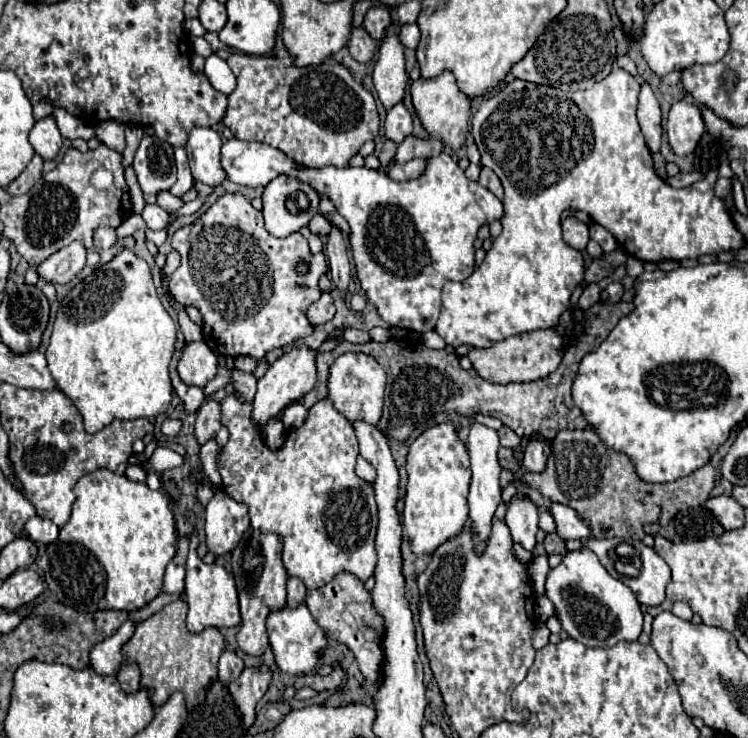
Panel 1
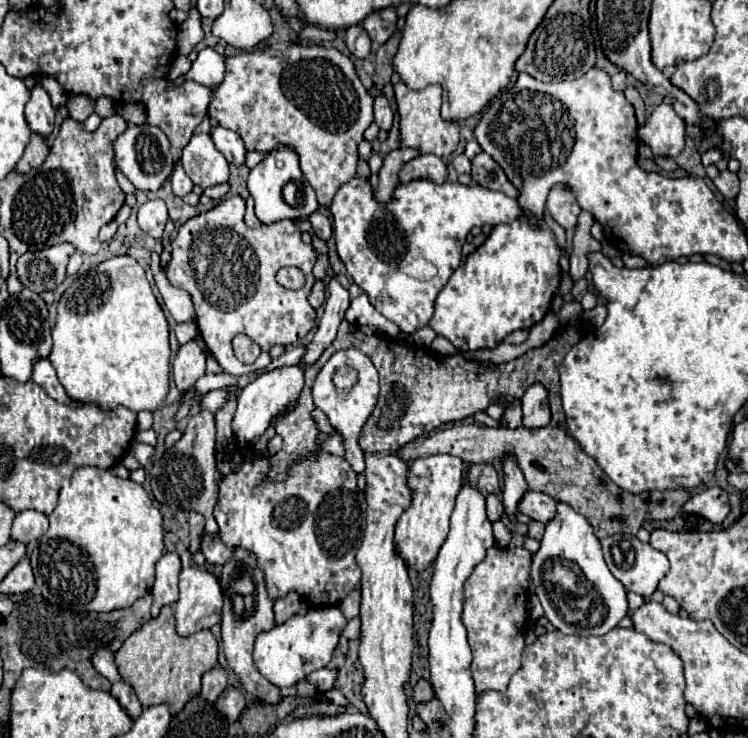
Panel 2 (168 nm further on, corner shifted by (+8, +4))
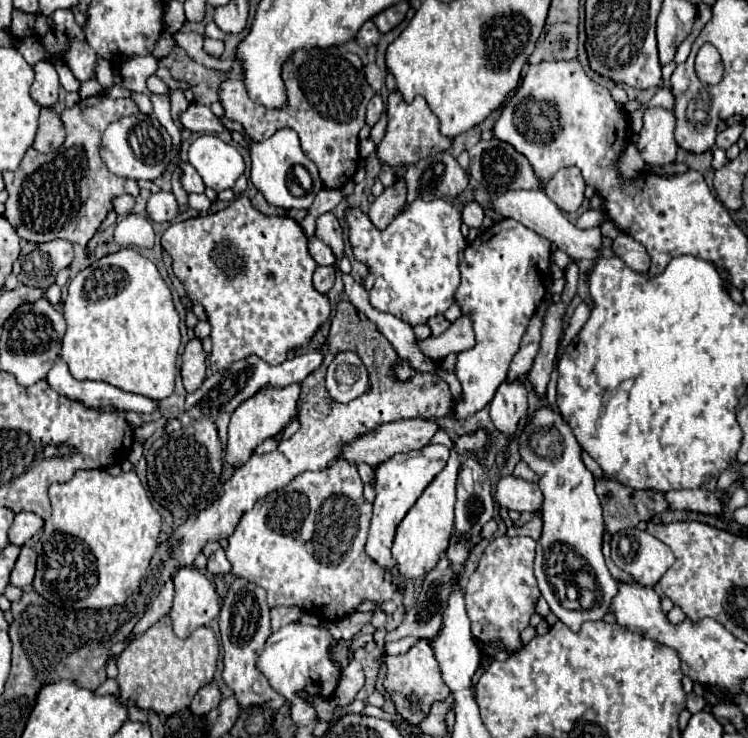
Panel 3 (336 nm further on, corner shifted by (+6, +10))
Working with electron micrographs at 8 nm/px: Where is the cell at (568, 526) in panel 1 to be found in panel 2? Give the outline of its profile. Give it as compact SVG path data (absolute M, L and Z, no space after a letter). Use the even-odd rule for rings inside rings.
M525 491L525 495L521 497L521 503L519 503L519 511L535 521L547 523L555 515L555 501L545 493Z

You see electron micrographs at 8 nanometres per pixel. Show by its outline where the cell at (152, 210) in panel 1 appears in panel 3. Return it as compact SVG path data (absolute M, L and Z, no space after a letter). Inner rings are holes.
M165 191L153 193L147 201L147 213L149 213L149 219L155 223L167 223L167 221L177 219L179 211L177 211L175 195L165 193Z

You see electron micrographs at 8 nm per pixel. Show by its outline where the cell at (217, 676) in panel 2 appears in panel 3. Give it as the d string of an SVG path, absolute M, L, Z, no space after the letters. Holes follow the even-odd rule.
M211 681L205 687L201 687L199 693L195 695L195 699L191 703L191 711L195 715L205 715L211 709L215 709L215 705L219 705L219 701L221 701L221 691L219 691L217 683Z

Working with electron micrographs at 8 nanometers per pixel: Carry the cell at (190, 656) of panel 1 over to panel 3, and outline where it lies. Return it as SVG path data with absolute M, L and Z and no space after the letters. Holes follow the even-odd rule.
M161 617L143 635L133 639L117 657L117 683L121 701L135 699L141 709L155 711L159 715L173 715L189 707L191 699L201 685L213 679L219 659L219 643L211 627L195 629L187 639L177 639L169 617Z

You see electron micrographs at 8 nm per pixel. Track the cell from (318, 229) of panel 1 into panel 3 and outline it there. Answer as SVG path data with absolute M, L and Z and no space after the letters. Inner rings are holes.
M325 213L317 219L315 235L333 249L337 259L343 257L343 229L341 229L341 225L333 213Z

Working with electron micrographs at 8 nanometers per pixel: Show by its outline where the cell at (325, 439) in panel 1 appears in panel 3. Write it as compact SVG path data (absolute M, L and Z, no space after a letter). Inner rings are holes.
M337 459L327 469L297 475L289 485L259 499L251 511L243 513L229 537L227 559L233 565L233 575L255 581L267 591L269 607L299 605L305 613L337 621L353 613L363 599L389 601L395 595L391 583L383 579L383 569L363 553L369 521L371 503L363 497L363 481L357 467L345 459Z

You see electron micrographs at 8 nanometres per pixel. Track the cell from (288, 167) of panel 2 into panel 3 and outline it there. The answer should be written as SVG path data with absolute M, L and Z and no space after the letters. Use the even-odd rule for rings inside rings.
M279 129L273 137L269 137L263 143L251 143L251 181L253 185L259 189L259 193L263 193L263 197L267 199L269 205L281 207L281 209L309 209L313 203L313 197L323 189L321 181L319 181L319 173L313 161L309 161L299 145L299 137L293 129ZM293 165L303 165L311 177L313 177L313 189L311 193L303 195L303 197L295 197L289 193L287 189L287 175L291 173Z

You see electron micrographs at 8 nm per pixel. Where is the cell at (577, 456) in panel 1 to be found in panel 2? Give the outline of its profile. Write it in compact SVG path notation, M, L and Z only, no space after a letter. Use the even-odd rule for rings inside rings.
M479 423L471 425L453 425L447 429L441 429L425 439L419 439L415 447L403 447L397 451L397 455L405 461L413 461L417 457L437 455L437 453L449 453L459 459L463 459L467 465L471 463L491 463L493 459L501 459L505 453L515 453L517 463L525 475L525 481L529 489L541 491L551 495L557 501L569 503L575 511L585 515L589 523L595 527L595 535L599 539L613 535L613 533L625 533L635 535L645 519L673 519L677 513L681 513L681 507L689 499L689 491L675 489L675 491L649 491L641 495L631 495L623 489L619 489L595 463L593 457L583 453L579 443L557 425L547 425L539 429L491 429L483 427Z

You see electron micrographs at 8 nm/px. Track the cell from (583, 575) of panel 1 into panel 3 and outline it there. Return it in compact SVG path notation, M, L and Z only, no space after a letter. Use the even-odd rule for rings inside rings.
M541 407L535 417L527 421L523 435L519 437L519 451L523 461L541 475L539 487L545 495L541 507L543 533L537 541L535 557L539 591L559 621L575 631L585 621L603 619L609 613L613 597L619 593L619 583L609 573L601 551L605 525L601 505L593 489L595 477L581 461L581 447L569 425L549 407ZM567 585L573 585L579 591L579 599L569 601L565 597Z

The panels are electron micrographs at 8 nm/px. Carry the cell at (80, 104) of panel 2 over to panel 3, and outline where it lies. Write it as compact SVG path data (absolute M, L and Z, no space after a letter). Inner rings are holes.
M91 79L91 81L85 81L81 83L81 89L79 89L79 97L81 99L87 99L87 97L97 97L103 93L103 87L97 83L97 79Z

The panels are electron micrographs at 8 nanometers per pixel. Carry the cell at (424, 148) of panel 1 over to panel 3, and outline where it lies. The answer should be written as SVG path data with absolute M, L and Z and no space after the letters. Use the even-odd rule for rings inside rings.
M399 175L399 179L387 187L373 203L371 203L371 209L369 209L369 217L371 221L375 223L375 227L379 229L385 229L395 213L399 213L399 209L403 209L405 205L405 195L407 195L407 189L405 189L405 181L403 177Z

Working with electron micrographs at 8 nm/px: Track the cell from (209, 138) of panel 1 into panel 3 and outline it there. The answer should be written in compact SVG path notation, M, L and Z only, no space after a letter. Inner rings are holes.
M199 135L189 147L189 163L213 191L231 189L245 169L239 151L217 135Z

